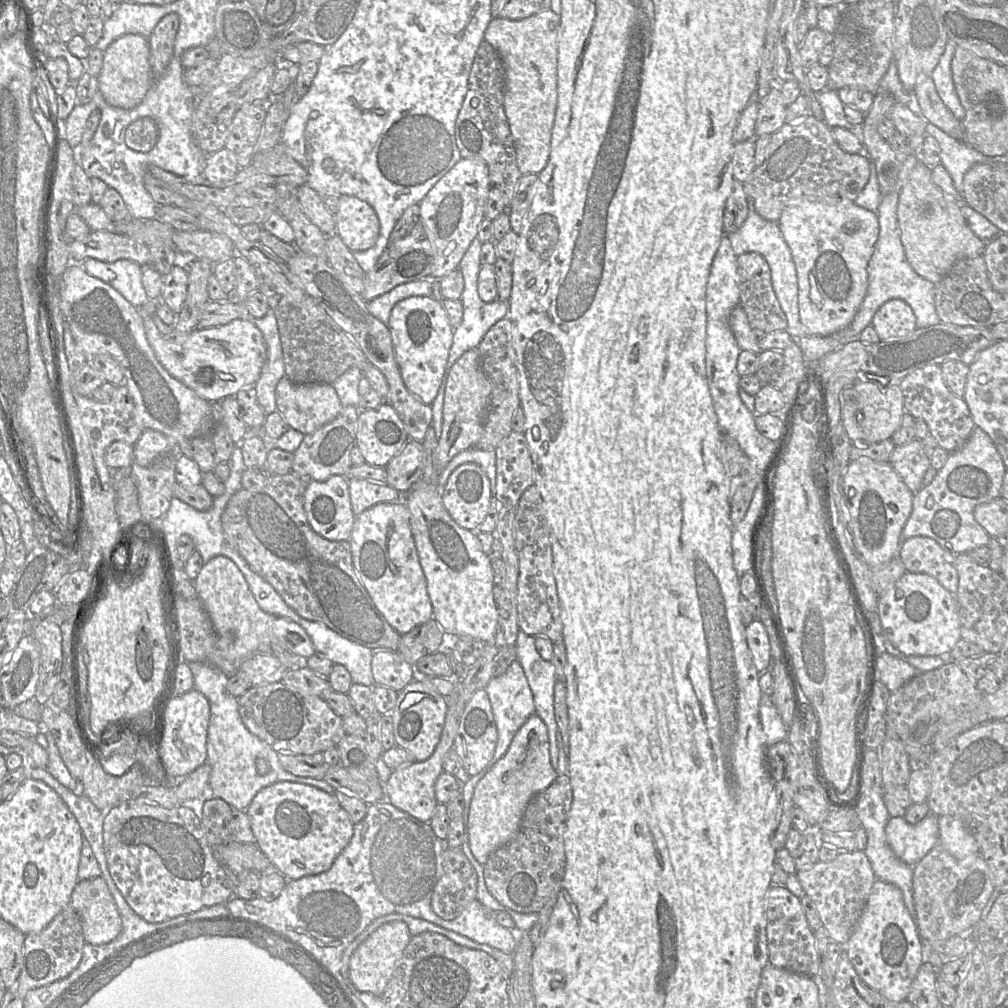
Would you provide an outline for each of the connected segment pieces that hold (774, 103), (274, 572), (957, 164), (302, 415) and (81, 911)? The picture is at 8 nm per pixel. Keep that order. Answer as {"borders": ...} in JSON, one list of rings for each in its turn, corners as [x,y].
{"borders":[[[[774,86],[759,101],[755,124],[756,136],[772,135],[786,123],[786,104],[780,86]]],[[[291,473],[284,475],[271,475],[267,480],[265,486],[258,491],[249,491],[241,488],[230,498],[221,516],[221,524],[226,541],[245,559],[250,569],[258,574],[260,577],[262,577],[265,581],[267,581],[282,597],[285,603],[301,617],[310,621],[322,622],[344,638],[356,642],[367,648],[370,648],[374,651],[374,653],[380,650],[397,651],[402,635],[399,634],[388,623],[383,614],[373,603],[369,593],[361,582],[353,565],[352,552],[349,540],[327,540],[321,535],[317,534],[309,525],[304,510],[305,490],[306,484],[304,484],[300,479],[298,479]]],[[[932,123],[926,124],[926,134],[937,139],[941,148],[941,164],[950,174],[955,188],[962,195],[963,179],[969,169],[976,164],[992,162],[989,157],[962,140],[957,140]]],[[[285,376],[276,387],[276,406],[276,411],[281,414],[289,428],[304,435],[311,434],[333,421],[343,408],[331,384],[294,384]]],[[[101,876],[78,881],[71,905],[80,916],[85,942],[105,944],[121,932],[122,921],[116,903]]]]}

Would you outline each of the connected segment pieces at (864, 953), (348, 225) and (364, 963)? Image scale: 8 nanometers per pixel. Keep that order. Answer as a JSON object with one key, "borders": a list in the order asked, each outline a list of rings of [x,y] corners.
{"borders":[[[[875,879],[859,920],[844,946],[855,971],[866,985],[889,1001],[907,999],[910,986],[923,963],[922,940],[898,887]]],[[[341,196],[334,217],[336,235],[351,252],[366,251],[376,244],[380,223],[368,203],[353,196]]],[[[390,921],[378,927],[364,939],[352,953],[349,962],[349,977],[356,989],[380,997],[411,937],[405,922]]]]}

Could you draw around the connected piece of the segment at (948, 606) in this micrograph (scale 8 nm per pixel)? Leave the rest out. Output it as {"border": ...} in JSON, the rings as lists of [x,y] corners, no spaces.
{"border":[[[906,572],[879,598],[878,615],[883,634],[905,656],[949,654],[961,639],[958,605],[953,594],[934,577]]]}

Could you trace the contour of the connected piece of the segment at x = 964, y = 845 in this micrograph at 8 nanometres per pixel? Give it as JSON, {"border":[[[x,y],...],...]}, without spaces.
{"border":[[[950,815],[938,816],[939,844],[953,857],[964,859],[979,854],[978,845],[964,823]]]}

